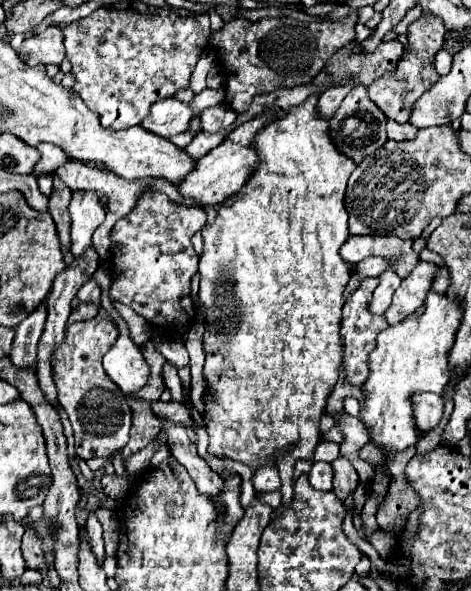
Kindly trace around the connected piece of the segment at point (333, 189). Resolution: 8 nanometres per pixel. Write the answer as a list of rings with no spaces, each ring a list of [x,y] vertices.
[[[312,95],[312,99],[308,97],[308,101],[290,109],[286,117],[268,123],[256,135],[254,147],[260,155],[260,165],[254,171],[254,175],[248,179],[248,183],[236,195],[232,195],[226,203],[222,203],[216,221],[202,229],[204,253],[200,257],[200,269],[198,269],[198,273],[200,273],[200,293],[198,295],[208,309],[206,333],[204,333],[204,351],[206,351],[206,365],[204,365],[206,373],[204,375],[208,381],[208,389],[204,395],[204,403],[206,403],[204,421],[206,421],[208,435],[210,435],[208,453],[216,455],[220,459],[228,457],[232,461],[240,461],[254,469],[264,467],[264,459],[270,457],[268,465],[276,467],[282,477],[282,487],[280,487],[282,507],[288,507],[294,497],[292,475],[294,475],[296,461],[298,459],[310,461],[314,457],[314,449],[320,441],[318,423],[320,423],[320,417],[324,415],[326,399],[338,383],[340,367],[344,363],[344,357],[342,357],[344,343],[342,343],[342,335],[340,335],[340,323],[342,323],[342,305],[344,305],[342,293],[350,279],[350,265],[346,265],[346,261],[340,257],[338,249],[350,235],[348,233],[348,213],[344,209],[344,191],[346,191],[348,177],[352,175],[356,165],[352,165],[352,161],[348,161],[342,153],[336,153],[336,149],[332,149],[332,141],[328,141],[328,121],[316,119],[316,99],[318,99],[318,95]]]

